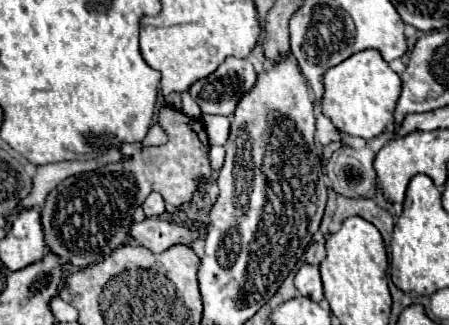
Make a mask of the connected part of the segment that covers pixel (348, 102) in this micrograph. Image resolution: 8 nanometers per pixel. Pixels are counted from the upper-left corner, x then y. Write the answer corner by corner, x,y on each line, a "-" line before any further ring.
378,50
356,52
348,60
330,68
324,74
324,86
322,114
328,116
342,134
370,140
394,124
394,108
400,98
402,82

